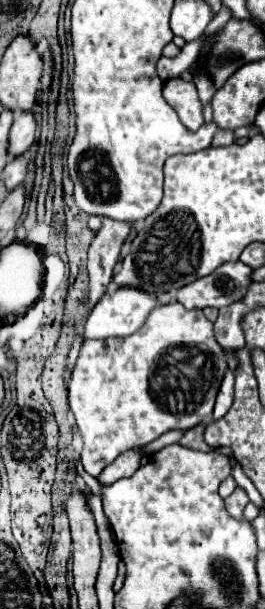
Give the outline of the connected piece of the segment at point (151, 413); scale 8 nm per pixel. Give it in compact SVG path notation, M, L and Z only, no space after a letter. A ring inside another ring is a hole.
M178 301L154 307L140 331L130 337L102 341L86 339L80 347L80 355L70 373L68 385L68 403L84 439L84 471L92 477L98 477L100 471L124 451L148 445L170 429L186 431L208 419L212 415L226 369L226 355L220 343L216 343L214 323L206 319L202 309L186 309ZM188 361L194 365L188 367Z

